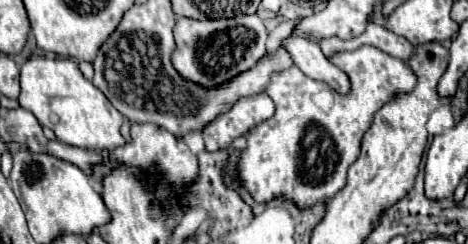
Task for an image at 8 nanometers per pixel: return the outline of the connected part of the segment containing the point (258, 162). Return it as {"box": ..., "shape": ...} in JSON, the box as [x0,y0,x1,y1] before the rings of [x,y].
{"box":[239,46,415,208],"shape":[[[362,46],[351,52],[339,52],[329,58],[331,62],[346,71],[350,75],[351,83],[354,83],[354,90],[349,96],[339,96],[333,88],[329,88],[325,82],[313,80],[297,66],[291,66],[279,74],[273,74],[267,94],[275,102],[275,114],[257,124],[247,134],[247,148],[243,150],[243,156],[239,160],[239,178],[243,180],[245,188],[251,192],[251,196],[257,202],[269,202],[275,196],[285,196],[293,200],[299,208],[309,208],[319,202],[327,202],[331,196],[335,196],[347,180],[347,168],[357,160],[361,138],[365,130],[369,128],[373,114],[377,108],[381,108],[385,102],[393,98],[397,92],[409,92],[415,86],[413,72],[401,62],[399,58],[393,58],[373,46]]]}

